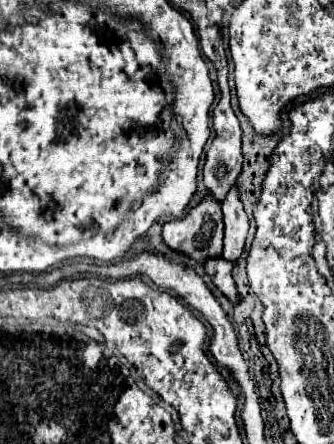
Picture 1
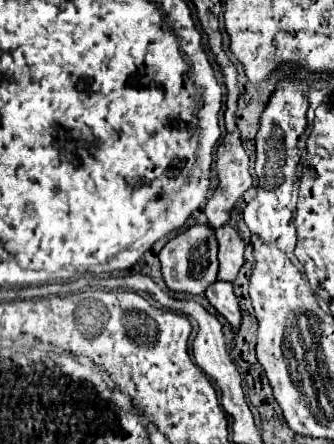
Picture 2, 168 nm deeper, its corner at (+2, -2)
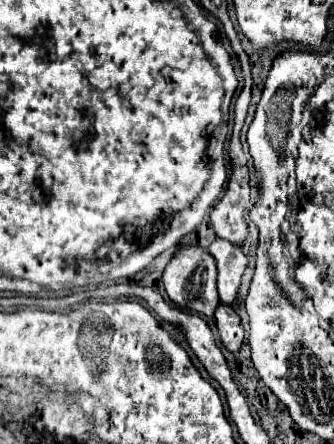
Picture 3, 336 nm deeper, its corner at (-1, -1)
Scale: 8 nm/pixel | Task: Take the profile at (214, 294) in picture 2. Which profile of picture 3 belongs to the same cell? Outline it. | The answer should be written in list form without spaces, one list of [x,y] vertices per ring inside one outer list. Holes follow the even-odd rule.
[[[219,305],[215,311],[215,321],[217,321],[217,329],[223,345],[229,351],[239,351],[245,337],[245,329],[241,327],[241,317],[235,313],[235,309]]]

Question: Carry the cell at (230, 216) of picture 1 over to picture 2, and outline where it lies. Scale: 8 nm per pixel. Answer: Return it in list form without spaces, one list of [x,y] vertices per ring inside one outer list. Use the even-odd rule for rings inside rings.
[[[232,226],[218,228],[216,240],[218,240],[218,262],[220,262],[218,280],[234,282],[240,268],[244,266],[244,242]]]

